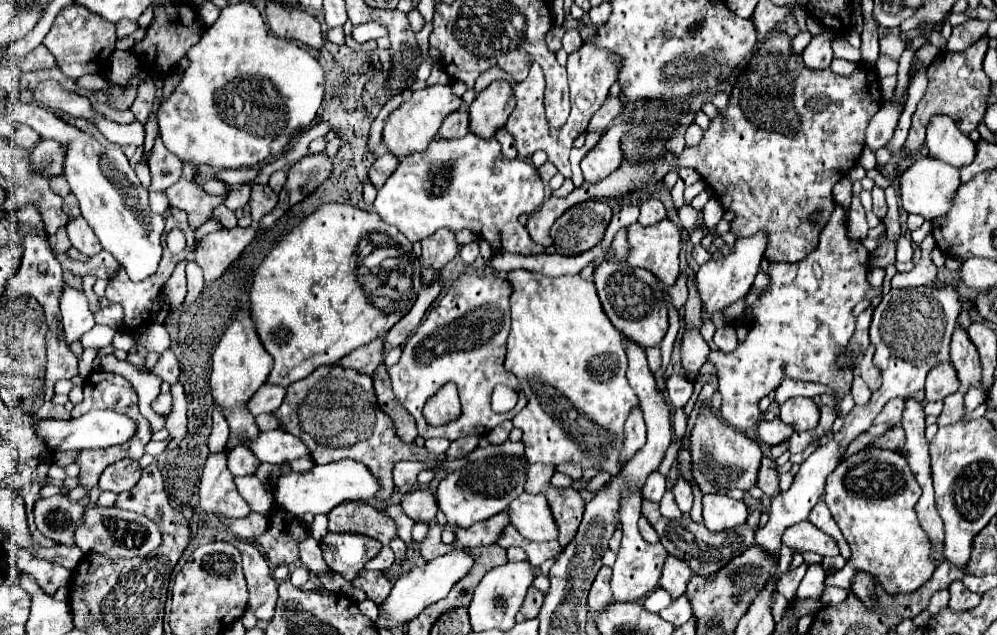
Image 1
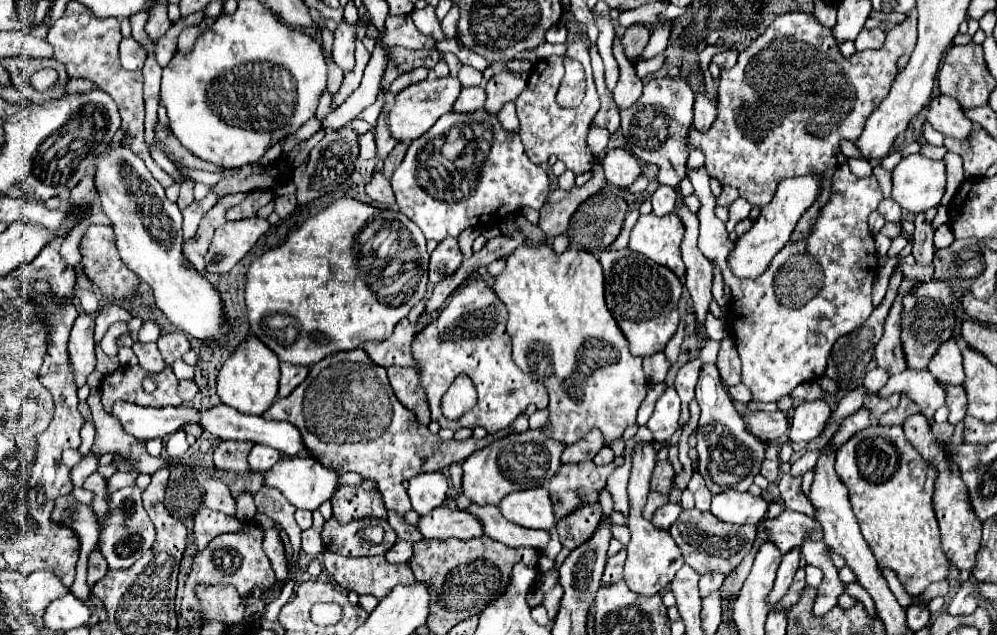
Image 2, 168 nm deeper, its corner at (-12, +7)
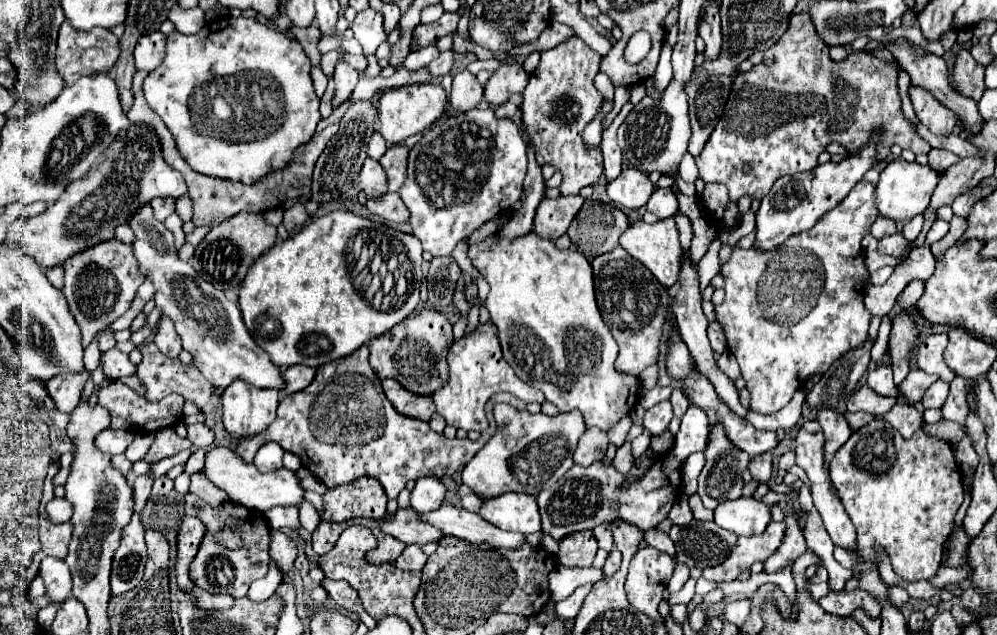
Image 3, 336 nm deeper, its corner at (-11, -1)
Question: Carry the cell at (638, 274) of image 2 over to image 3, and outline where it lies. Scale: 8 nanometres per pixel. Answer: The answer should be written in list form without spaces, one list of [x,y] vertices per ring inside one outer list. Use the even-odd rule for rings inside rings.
[[[616,248],[608,254],[600,254],[592,260],[596,300],[604,324],[610,328],[614,340],[620,346],[616,370],[638,376],[644,368],[658,362],[662,328],[668,320],[670,296],[668,288],[662,286],[644,264],[636,262],[626,254],[624,248]]]

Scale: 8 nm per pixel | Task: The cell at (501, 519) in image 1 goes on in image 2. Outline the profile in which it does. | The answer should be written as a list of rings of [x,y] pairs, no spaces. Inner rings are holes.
[[[445,506],[431,510],[427,516],[421,516],[417,528],[423,534],[423,538],[439,538],[439,540],[449,538],[469,540],[483,534],[481,522],[475,516]]]

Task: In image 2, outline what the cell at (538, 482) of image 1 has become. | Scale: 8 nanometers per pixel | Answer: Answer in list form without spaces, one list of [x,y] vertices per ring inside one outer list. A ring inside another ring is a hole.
[[[591,430],[585,438],[581,438],[581,442],[575,442],[573,446],[567,446],[561,460],[563,464],[569,462],[585,462],[585,460],[593,460],[595,454],[605,446],[603,434],[599,430]]]

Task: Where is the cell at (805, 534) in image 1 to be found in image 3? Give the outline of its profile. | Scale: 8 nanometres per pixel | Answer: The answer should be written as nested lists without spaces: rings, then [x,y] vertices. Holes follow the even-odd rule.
[[[770,522],[764,534],[752,538],[738,538],[736,550],[732,550],[732,558],[714,568],[704,568],[704,578],[714,582],[732,582],[744,570],[750,570],[754,562],[766,562],[784,542],[786,524]]]

